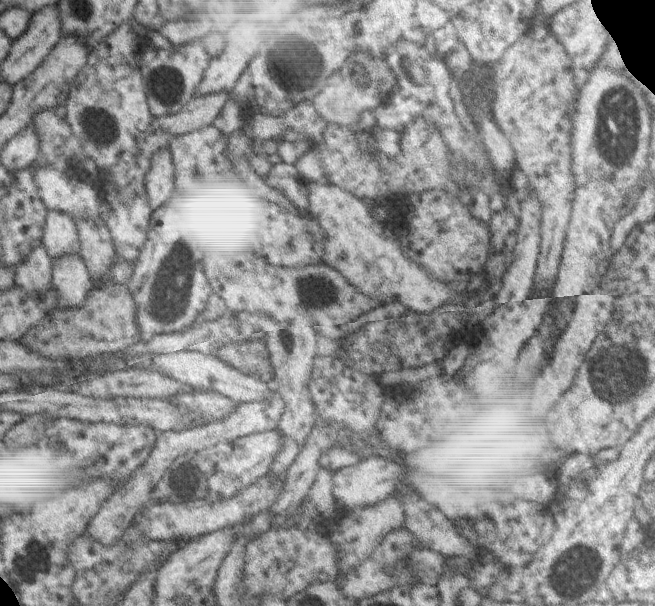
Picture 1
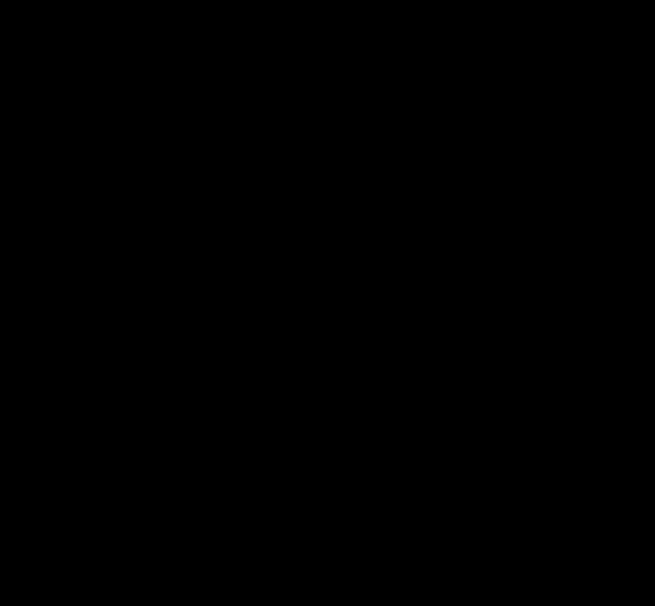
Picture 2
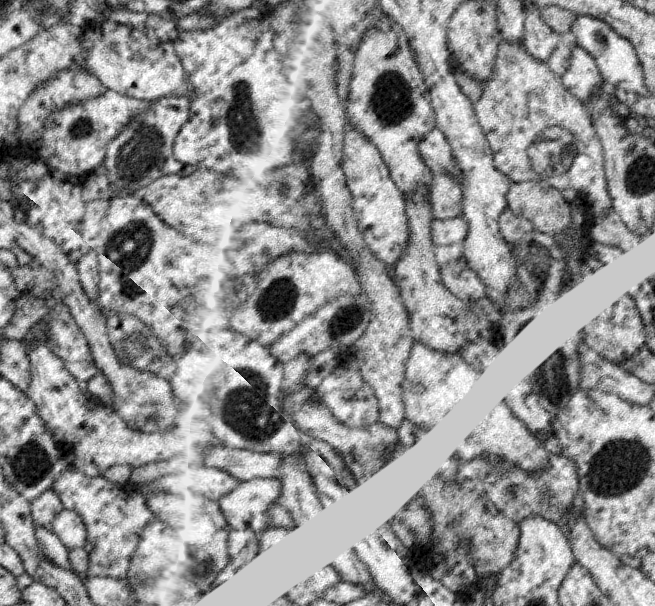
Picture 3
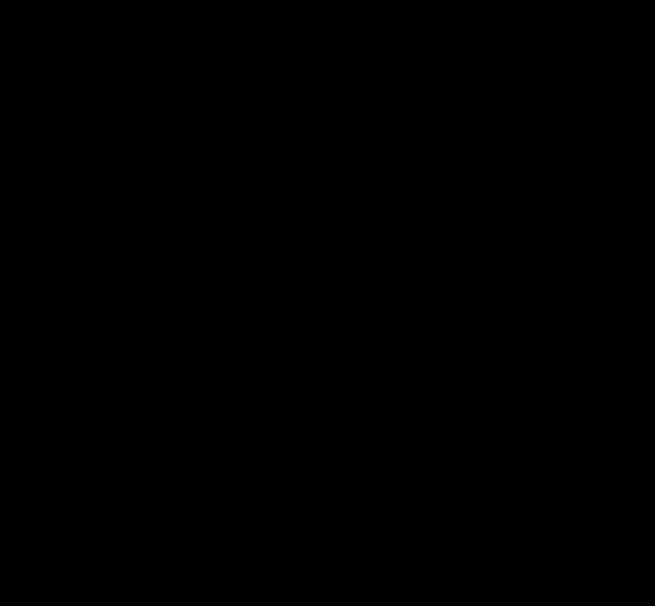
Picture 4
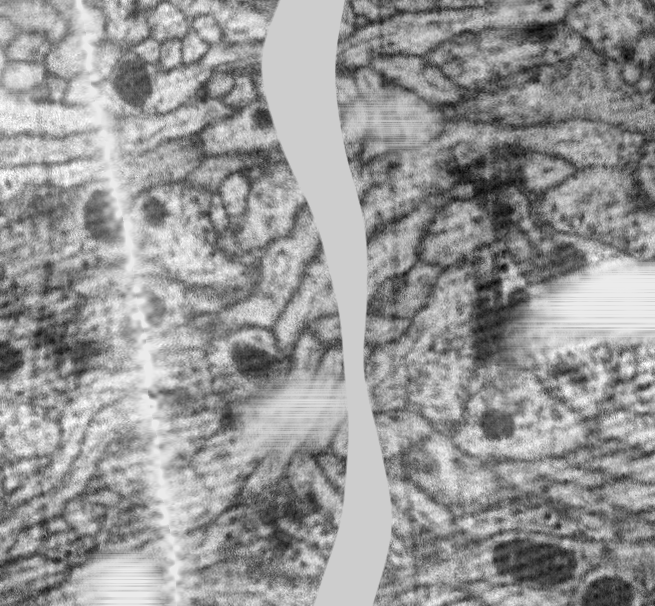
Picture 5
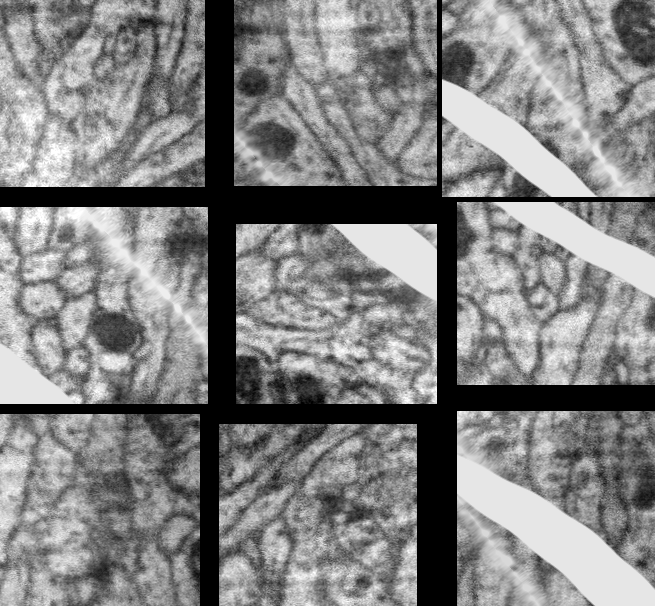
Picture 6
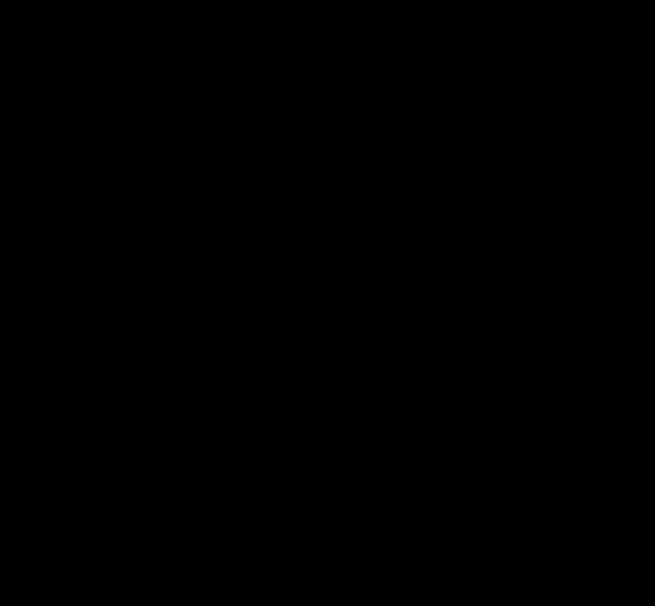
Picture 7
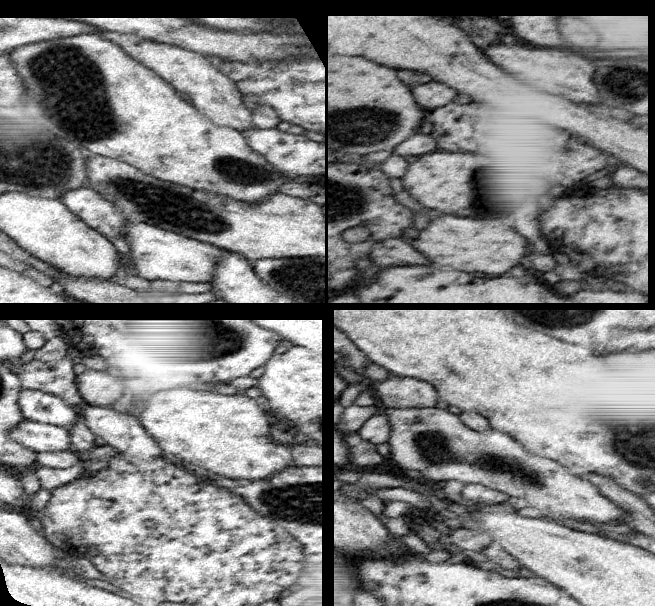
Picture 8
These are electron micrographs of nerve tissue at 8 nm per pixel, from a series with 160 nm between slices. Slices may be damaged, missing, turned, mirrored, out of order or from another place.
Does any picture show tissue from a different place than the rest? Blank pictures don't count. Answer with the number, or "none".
8

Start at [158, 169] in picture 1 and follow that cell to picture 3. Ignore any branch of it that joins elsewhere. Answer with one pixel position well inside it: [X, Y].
[209, 483]

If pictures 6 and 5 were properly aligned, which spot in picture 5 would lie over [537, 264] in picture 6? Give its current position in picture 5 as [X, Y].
[242, 62]

